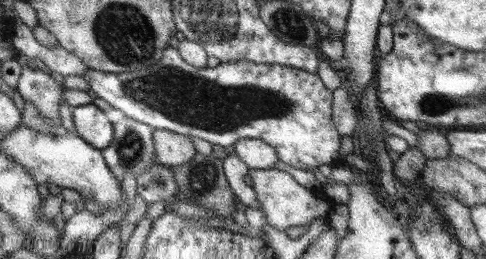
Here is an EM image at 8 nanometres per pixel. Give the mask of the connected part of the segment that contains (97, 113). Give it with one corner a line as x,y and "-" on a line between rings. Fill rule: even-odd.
91,103
83,107
71,107
71,111
77,134
91,146
102,151
111,144
113,129
99,107

